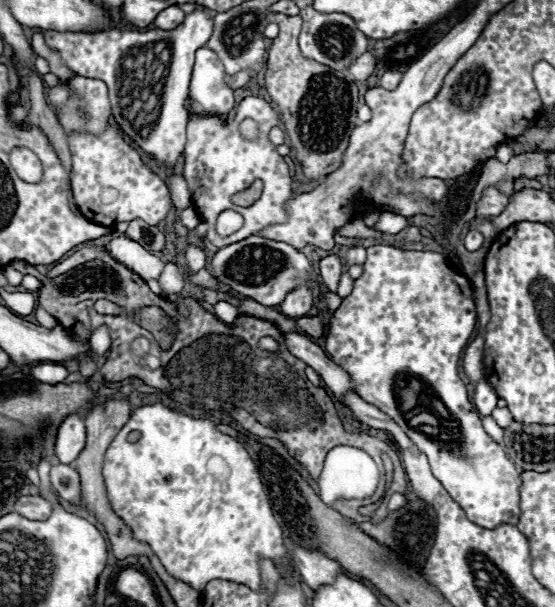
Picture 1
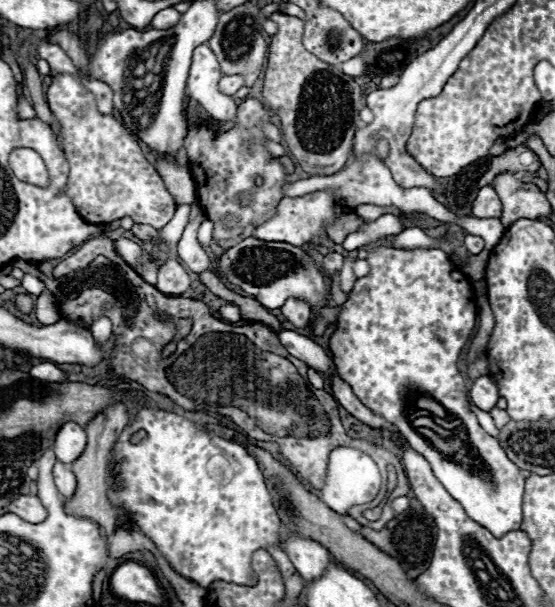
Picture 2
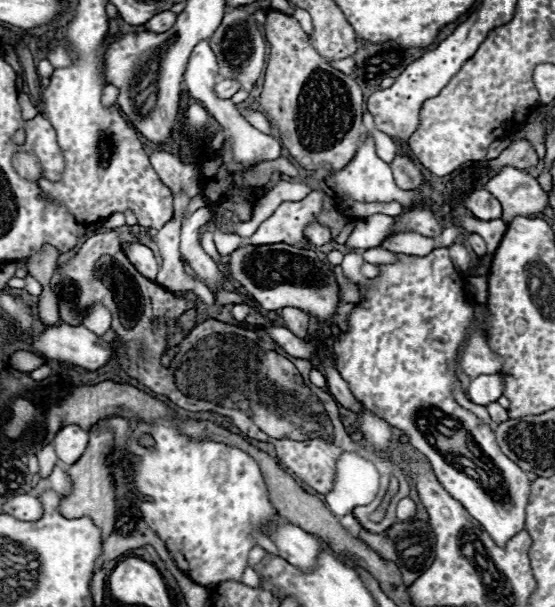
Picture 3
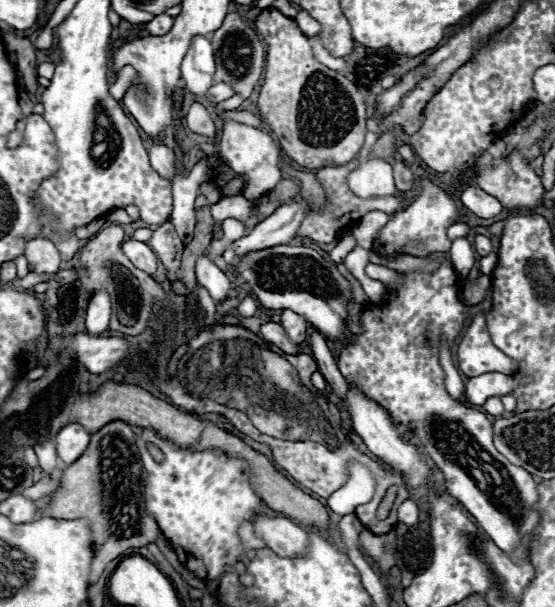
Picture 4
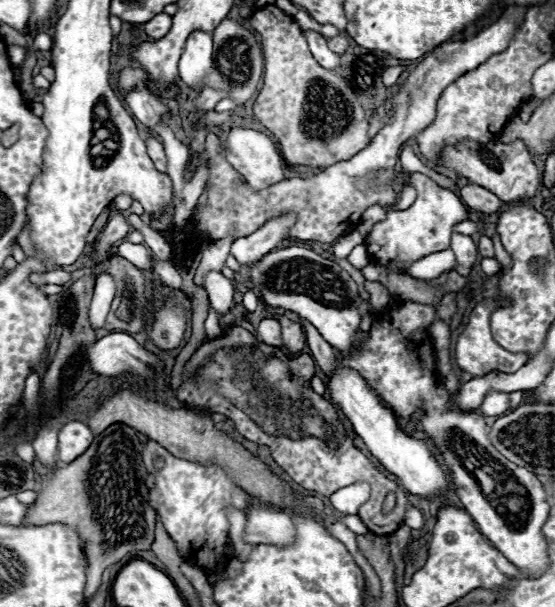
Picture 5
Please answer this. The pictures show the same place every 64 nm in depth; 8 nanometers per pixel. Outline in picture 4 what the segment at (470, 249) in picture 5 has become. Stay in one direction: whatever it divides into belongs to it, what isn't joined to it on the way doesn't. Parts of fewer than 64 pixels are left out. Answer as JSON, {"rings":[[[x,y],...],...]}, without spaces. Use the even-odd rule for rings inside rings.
{"rings":[[[456,238],[450,248],[450,260],[452,260],[452,266],[458,272],[458,276],[462,276],[462,278],[468,276],[470,268],[476,262],[476,250],[474,250],[472,242],[468,238]]]}

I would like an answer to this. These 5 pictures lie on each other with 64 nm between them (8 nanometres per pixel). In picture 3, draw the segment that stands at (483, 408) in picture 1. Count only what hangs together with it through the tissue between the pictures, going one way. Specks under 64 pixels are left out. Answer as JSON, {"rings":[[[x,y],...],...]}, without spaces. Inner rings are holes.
{"rings":[[[482,374],[470,382],[466,388],[466,396],[480,406],[490,404],[492,400],[498,400],[504,392],[504,380],[502,374]]]}

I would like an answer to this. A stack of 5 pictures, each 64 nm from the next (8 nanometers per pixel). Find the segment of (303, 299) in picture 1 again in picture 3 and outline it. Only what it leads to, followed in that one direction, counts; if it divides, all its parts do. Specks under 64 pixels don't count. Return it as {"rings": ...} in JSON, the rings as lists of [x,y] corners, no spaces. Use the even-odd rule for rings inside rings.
{"rings":[[[284,308],[282,310],[282,320],[286,324],[286,328],[298,336],[298,338],[304,338],[306,336],[306,330],[308,330],[308,320],[310,316],[306,312],[300,312],[298,308]]]}

